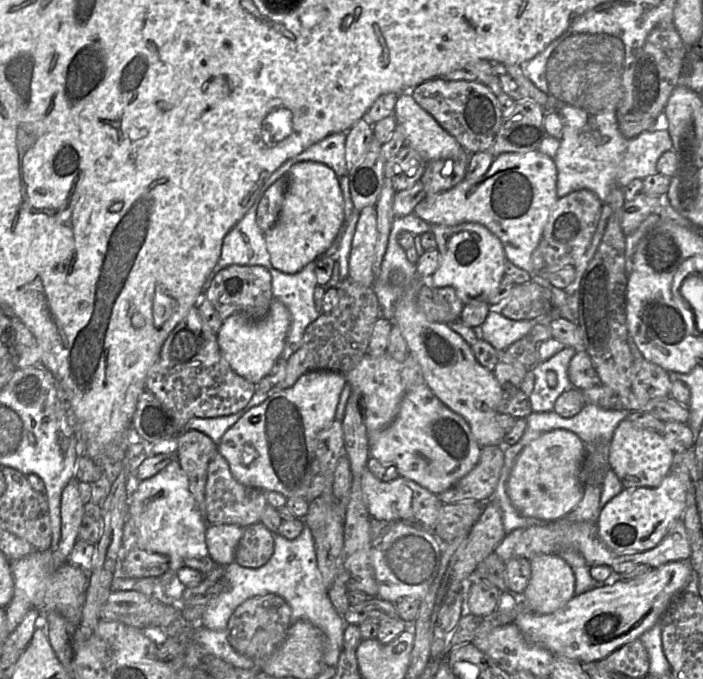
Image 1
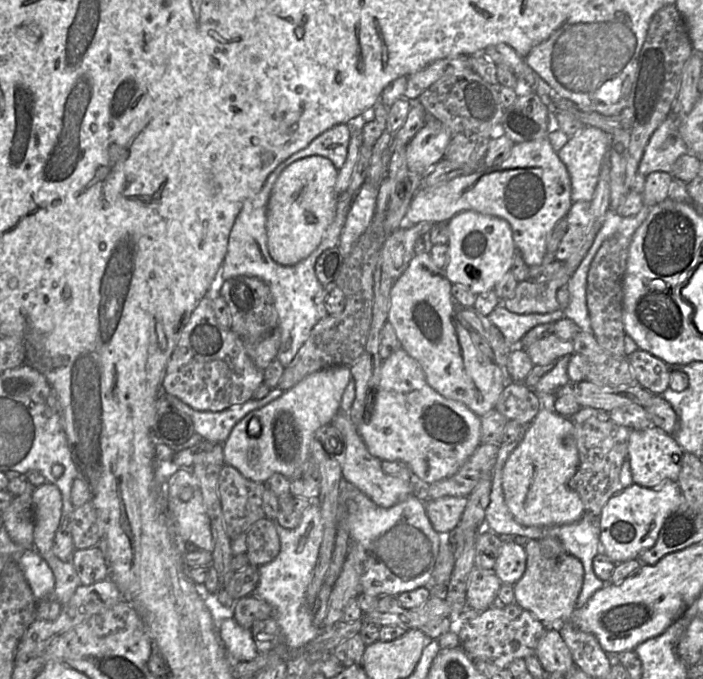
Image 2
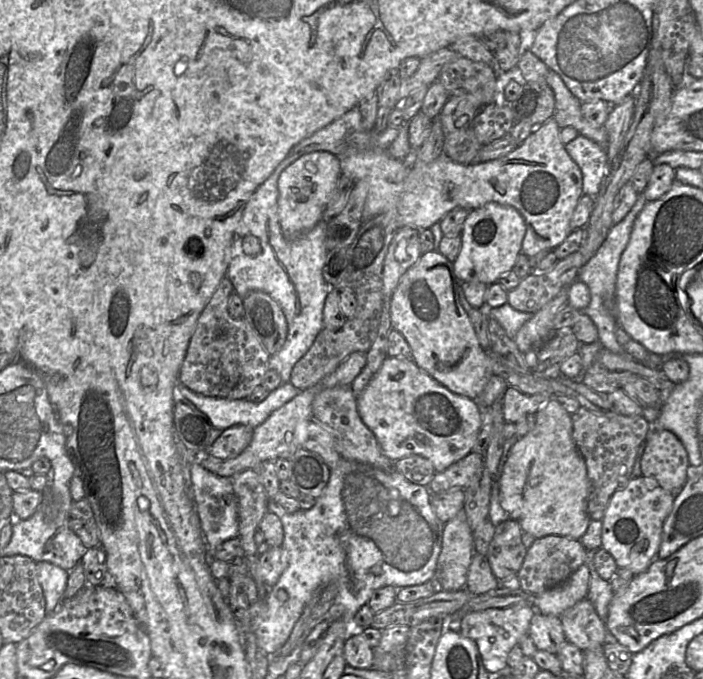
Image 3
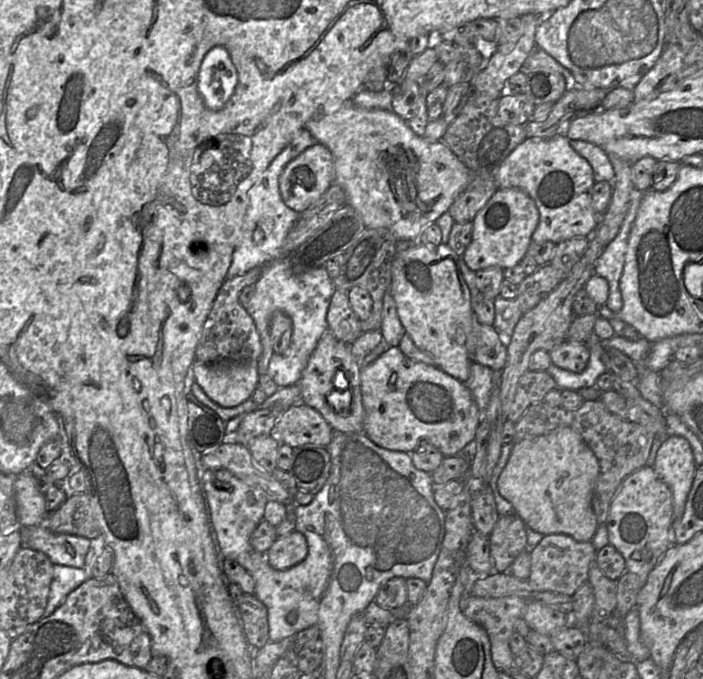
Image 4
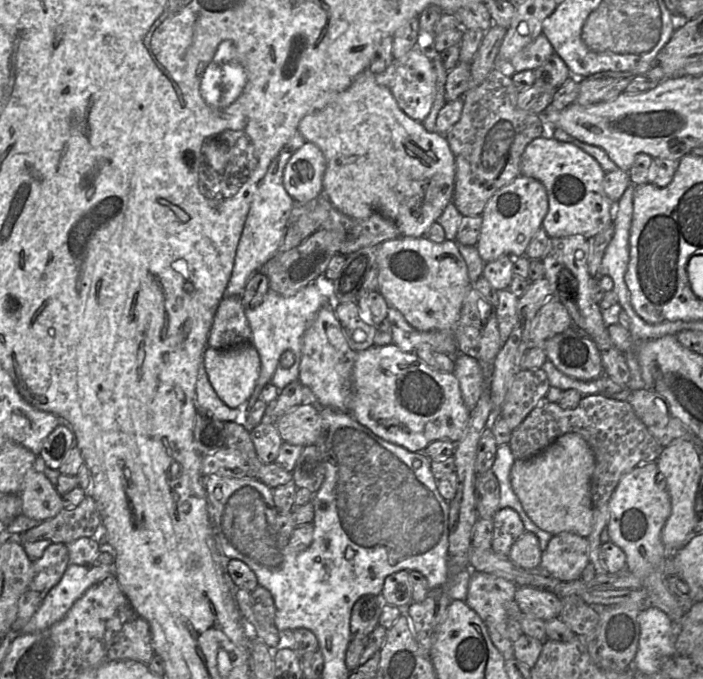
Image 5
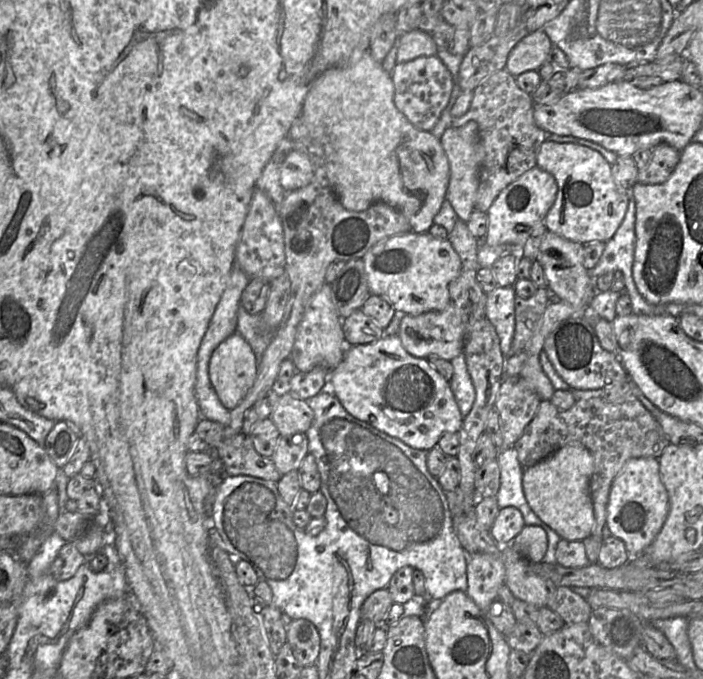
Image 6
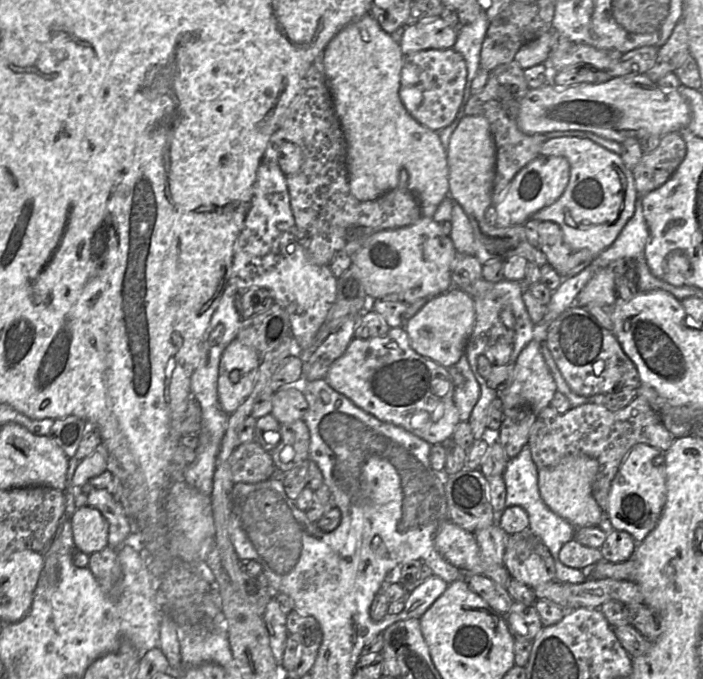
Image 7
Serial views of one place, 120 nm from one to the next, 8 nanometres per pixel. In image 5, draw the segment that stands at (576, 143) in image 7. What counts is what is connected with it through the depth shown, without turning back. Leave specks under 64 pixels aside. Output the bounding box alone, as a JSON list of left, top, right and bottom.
[520,136,615,240]

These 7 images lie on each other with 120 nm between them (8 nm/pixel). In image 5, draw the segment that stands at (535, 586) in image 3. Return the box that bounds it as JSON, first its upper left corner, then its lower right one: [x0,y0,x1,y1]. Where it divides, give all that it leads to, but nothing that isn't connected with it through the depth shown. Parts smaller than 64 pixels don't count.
[539,533,589,582]

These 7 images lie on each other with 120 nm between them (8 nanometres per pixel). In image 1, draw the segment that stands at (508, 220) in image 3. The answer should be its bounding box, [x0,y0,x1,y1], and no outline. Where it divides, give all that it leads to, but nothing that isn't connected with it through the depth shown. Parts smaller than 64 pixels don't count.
[422,223,507,305]

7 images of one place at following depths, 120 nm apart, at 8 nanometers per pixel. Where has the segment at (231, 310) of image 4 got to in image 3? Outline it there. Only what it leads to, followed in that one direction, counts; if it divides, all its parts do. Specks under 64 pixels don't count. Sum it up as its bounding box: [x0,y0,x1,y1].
[178,277,270,400]

